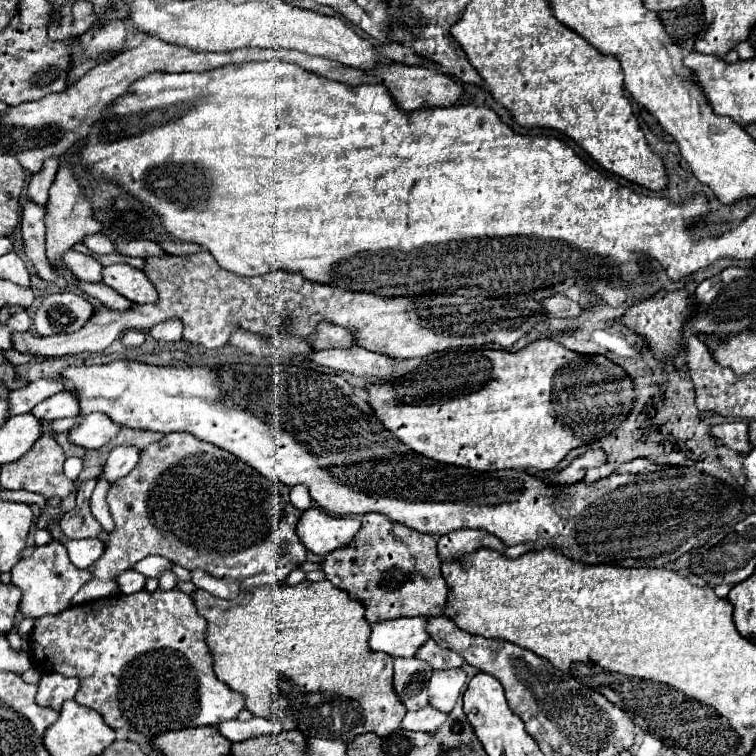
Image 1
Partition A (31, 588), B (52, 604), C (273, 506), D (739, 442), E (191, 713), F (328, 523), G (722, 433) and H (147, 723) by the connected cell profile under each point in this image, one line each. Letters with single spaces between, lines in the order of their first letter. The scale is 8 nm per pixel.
A B
C
D G
E H
F

